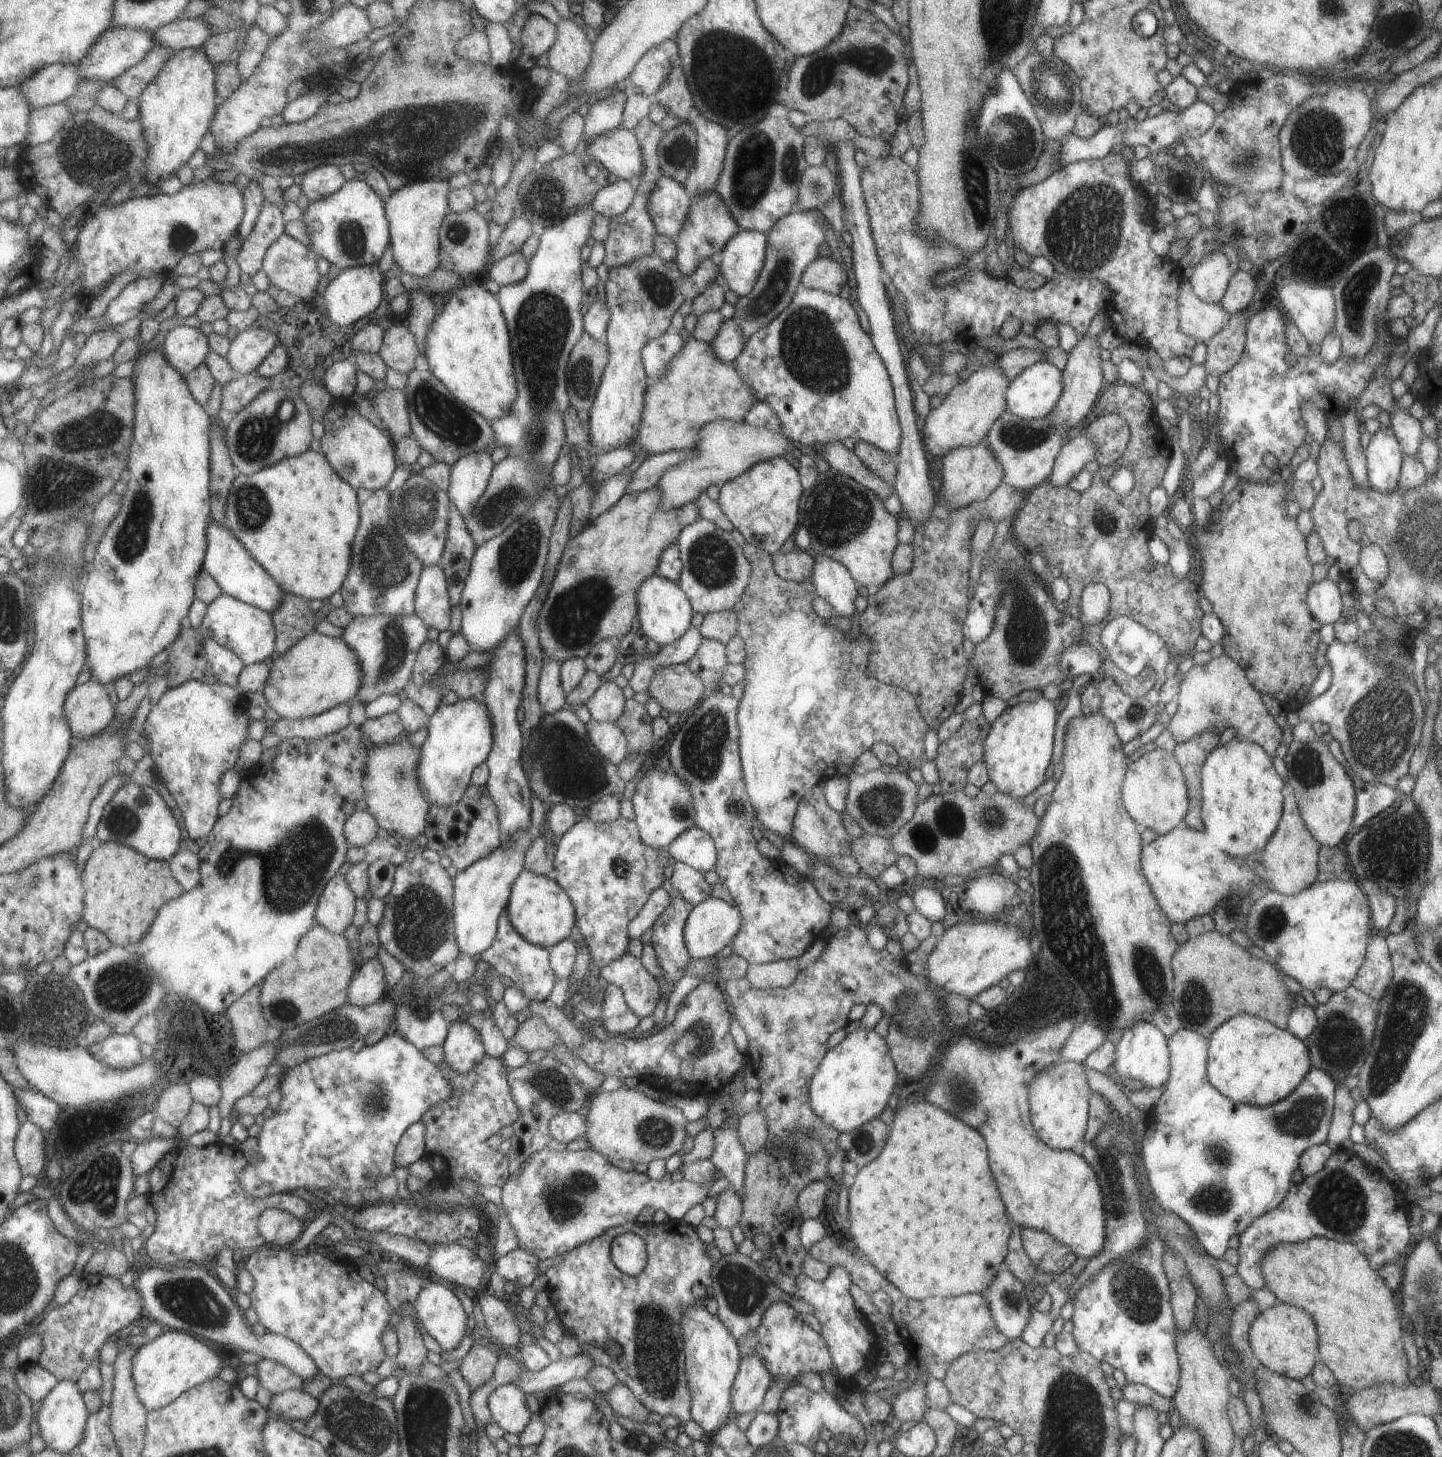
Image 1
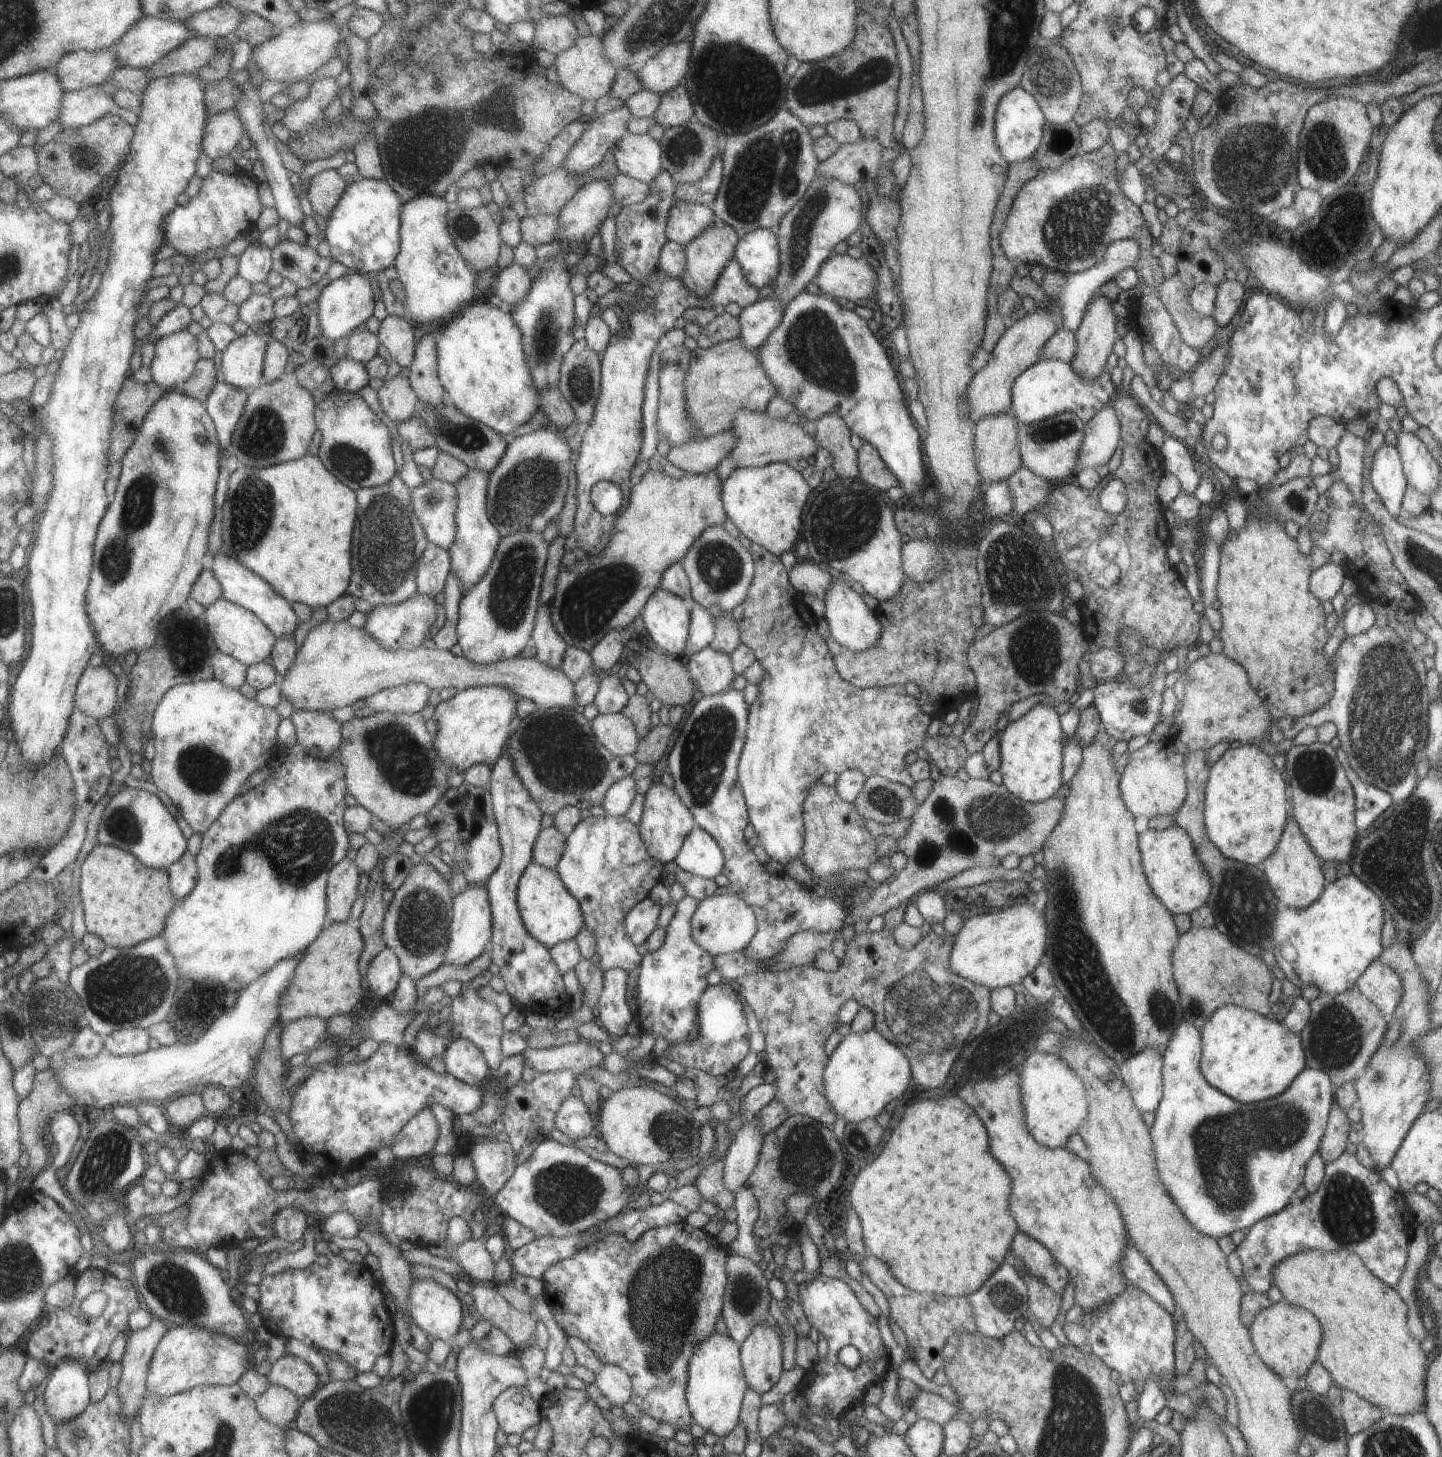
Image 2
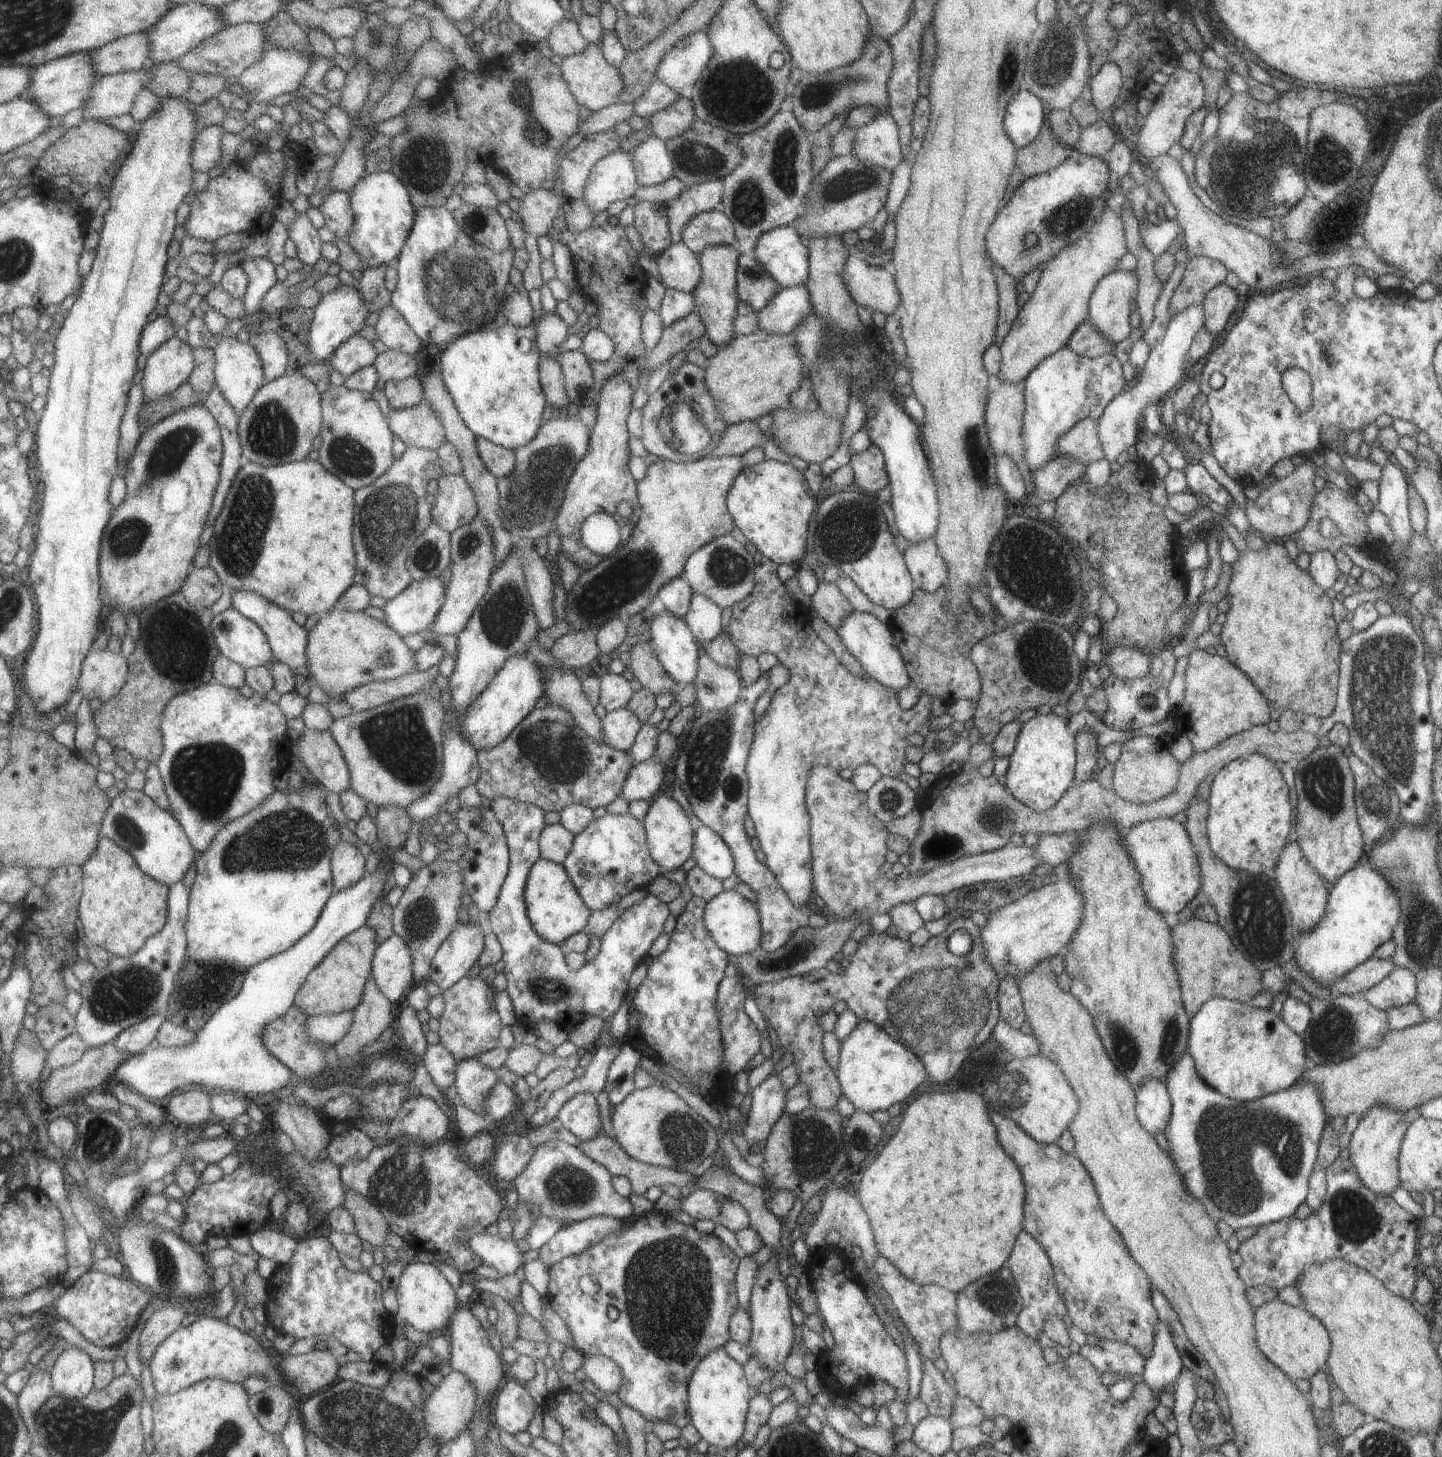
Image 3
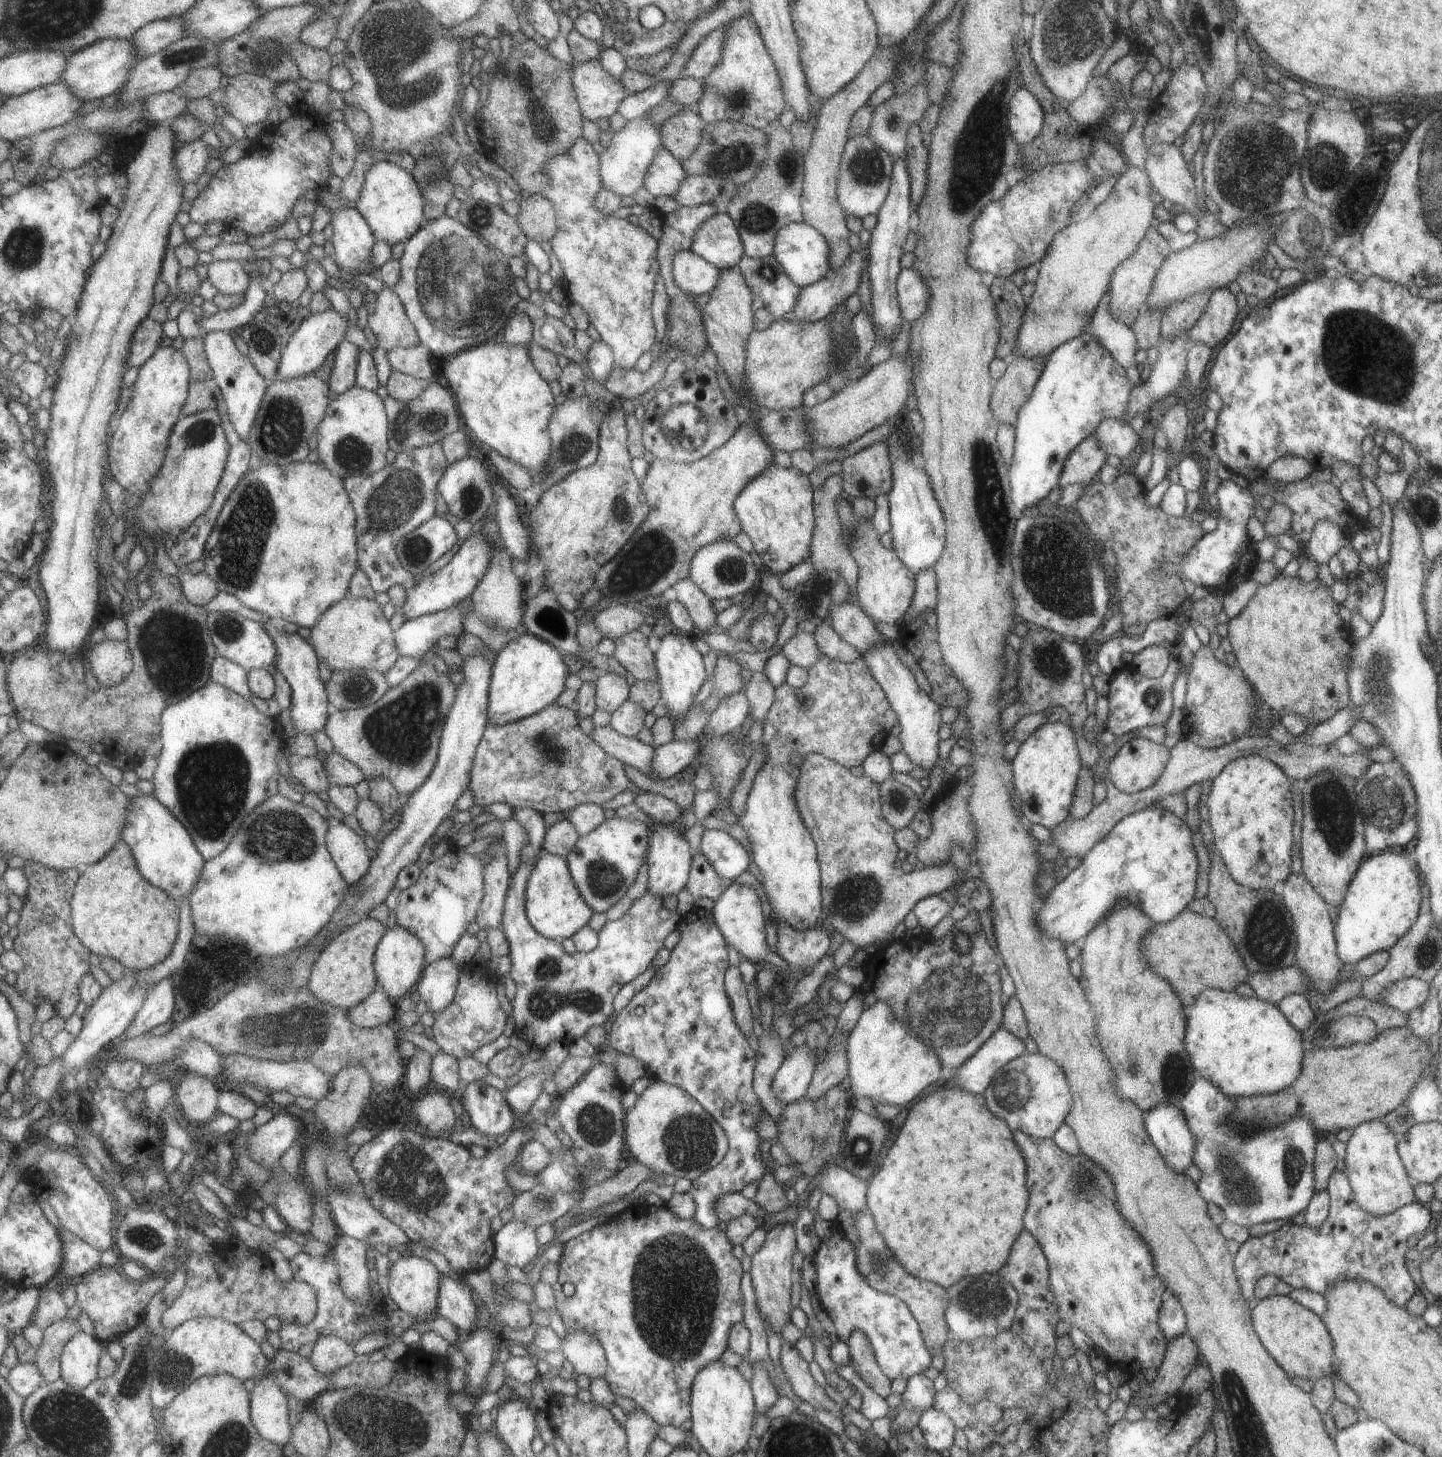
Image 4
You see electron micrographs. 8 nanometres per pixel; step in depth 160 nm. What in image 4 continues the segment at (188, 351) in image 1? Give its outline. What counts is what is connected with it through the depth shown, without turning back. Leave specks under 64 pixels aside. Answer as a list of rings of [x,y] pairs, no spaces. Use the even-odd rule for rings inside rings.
[[[160,346],[142,364],[128,407],[120,416],[111,440],[111,475],[131,493],[142,495],[165,462],[166,448],[173,427],[180,419],[191,392],[192,370],[187,355],[180,348]]]

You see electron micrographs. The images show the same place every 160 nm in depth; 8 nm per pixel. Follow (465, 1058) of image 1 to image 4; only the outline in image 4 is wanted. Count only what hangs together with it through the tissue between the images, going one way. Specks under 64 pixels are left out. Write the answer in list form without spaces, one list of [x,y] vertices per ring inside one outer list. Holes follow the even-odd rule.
[[[479,1079],[470,1082],[463,1093],[462,1102],[468,1115],[467,1122],[489,1139],[509,1132],[513,1126],[514,1112],[504,1095]]]

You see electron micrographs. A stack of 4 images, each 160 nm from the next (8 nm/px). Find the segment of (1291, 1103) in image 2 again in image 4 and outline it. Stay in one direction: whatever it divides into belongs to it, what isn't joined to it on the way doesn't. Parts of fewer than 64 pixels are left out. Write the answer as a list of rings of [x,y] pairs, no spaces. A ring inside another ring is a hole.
[[[1197,1073],[1185,1094],[1175,1101],[1194,1140],[1192,1164],[1200,1169],[1200,1179],[1196,1182],[1197,1190],[1206,1203],[1211,1202],[1221,1209],[1225,1220],[1248,1228],[1253,1224],[1263,1224],[1271,1220],[1285,1220],[1308,1205],[1314,1193],[1313,1163],[1317,1139],[1314,1124],[1309,1118],[1293,1115],[1282,1123],[1250,1135],[1240,1135],[1239,1131],[1229,1132],[1228,1117],[1232,1102]]]

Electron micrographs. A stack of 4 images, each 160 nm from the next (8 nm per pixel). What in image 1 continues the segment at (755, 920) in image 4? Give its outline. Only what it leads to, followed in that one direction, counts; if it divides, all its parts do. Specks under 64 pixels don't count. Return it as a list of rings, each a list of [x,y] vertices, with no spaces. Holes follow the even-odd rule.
[[[708,897],[703,902],[693,906],[693,910],[689,912],[683,928],[683,941],[687,946],[689,958],[704,960],[715,956],[723,947],[730,944],[730,940],[735,938],[735,934],[741,928],[741,923],[741,914],[739,914],[737,906],[734,906],[732,902],[724,902],[717,898]]]

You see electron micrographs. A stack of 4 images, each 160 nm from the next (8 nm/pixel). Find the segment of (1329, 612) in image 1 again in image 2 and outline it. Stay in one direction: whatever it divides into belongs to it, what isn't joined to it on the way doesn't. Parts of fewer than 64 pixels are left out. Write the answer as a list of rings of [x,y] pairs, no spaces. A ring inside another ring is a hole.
[[[1331,562],[1314,569],[1309,576],[1309,592],[1319,598],[1319,602],[1329,602],[1340,590],[1343,579],[1347,577],[1344,565],[1337,566]]]

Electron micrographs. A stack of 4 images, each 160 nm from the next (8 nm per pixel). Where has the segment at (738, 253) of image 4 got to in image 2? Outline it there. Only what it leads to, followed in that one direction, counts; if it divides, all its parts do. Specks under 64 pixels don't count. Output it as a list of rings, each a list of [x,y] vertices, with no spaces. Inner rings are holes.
[[[674,202],[667,214],[665,236],[668,240],[685,246],[689,240],[701,234],[707,226],[721,223],[722,221],[713,214],[709,205]]]

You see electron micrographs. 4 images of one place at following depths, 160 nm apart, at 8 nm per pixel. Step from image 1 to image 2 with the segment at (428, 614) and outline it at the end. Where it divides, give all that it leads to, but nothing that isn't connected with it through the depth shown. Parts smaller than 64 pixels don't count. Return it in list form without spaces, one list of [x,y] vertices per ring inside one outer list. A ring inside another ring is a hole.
[[[429,542],[417,570],[418,592],[429,596],[441,594],[445,591],[451,573],[452,562],[448,548]]]

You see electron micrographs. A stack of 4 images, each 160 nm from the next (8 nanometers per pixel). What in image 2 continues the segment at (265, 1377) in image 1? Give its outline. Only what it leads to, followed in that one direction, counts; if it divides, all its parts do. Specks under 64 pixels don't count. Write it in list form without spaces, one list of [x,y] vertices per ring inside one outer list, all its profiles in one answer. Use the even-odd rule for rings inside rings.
[[[285,1354],[277,1359],[267,1373],[271,1385],[291,1390],[301,1400],[312,1397],[321,1387],[319,1376],[307,1362]]]

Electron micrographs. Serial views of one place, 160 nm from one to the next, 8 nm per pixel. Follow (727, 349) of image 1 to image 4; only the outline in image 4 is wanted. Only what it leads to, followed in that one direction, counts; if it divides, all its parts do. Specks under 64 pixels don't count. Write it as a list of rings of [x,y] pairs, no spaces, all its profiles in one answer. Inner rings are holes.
[[[868,246],[859,248],[858,252],[850,252],[846,264],[837,272],[829,272],[826,278],[821,277],[813,284],[800,287],[796,294],[793,308],[782,314],[781,318],[788,321],[815,322],[820,321],[827,313],[830,313],[839,303],[848,304],[855,300],[855,292],[859,280],[859,273],[863,266],[863,257],[868,255]]]

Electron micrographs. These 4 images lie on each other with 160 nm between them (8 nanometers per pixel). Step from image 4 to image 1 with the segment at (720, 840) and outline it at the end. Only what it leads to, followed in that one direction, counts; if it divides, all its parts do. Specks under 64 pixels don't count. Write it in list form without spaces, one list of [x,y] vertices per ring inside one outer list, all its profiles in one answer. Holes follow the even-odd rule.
[[[696,826],[679,834],[673,842],[669,842],[666,850],[669,857],[685,866],[691,866],[693,870],[701,872],[702,875],[715,868],[717,854],[713,840],[709,834]]]

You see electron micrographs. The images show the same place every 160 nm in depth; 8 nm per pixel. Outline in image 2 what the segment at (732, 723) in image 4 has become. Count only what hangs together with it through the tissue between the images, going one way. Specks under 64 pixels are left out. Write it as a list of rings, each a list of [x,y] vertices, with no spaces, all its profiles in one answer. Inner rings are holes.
[[[709,646],[690,656],[687,671],[695,688],[703,696],[727,691],[736,678],[729,656]]]

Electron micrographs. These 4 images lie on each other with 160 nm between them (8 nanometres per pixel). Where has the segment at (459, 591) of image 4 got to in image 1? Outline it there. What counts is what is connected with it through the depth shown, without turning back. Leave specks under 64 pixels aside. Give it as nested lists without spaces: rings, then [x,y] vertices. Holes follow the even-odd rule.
[[[375,614],[375,616],[355,617],[341,637],[347,642],[347,646],[355,648],[355,654],[365,674],[357,700],[367,706],[383,694],[402,695],[403,688],[407,688],[409,680],[414,676],[418,654],[427,642],[429,628],[431,626],[417,614],[409,616]]]

